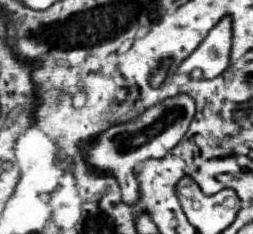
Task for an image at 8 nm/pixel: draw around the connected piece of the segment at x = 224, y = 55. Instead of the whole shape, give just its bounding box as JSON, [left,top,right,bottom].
[176,17,232,79]

